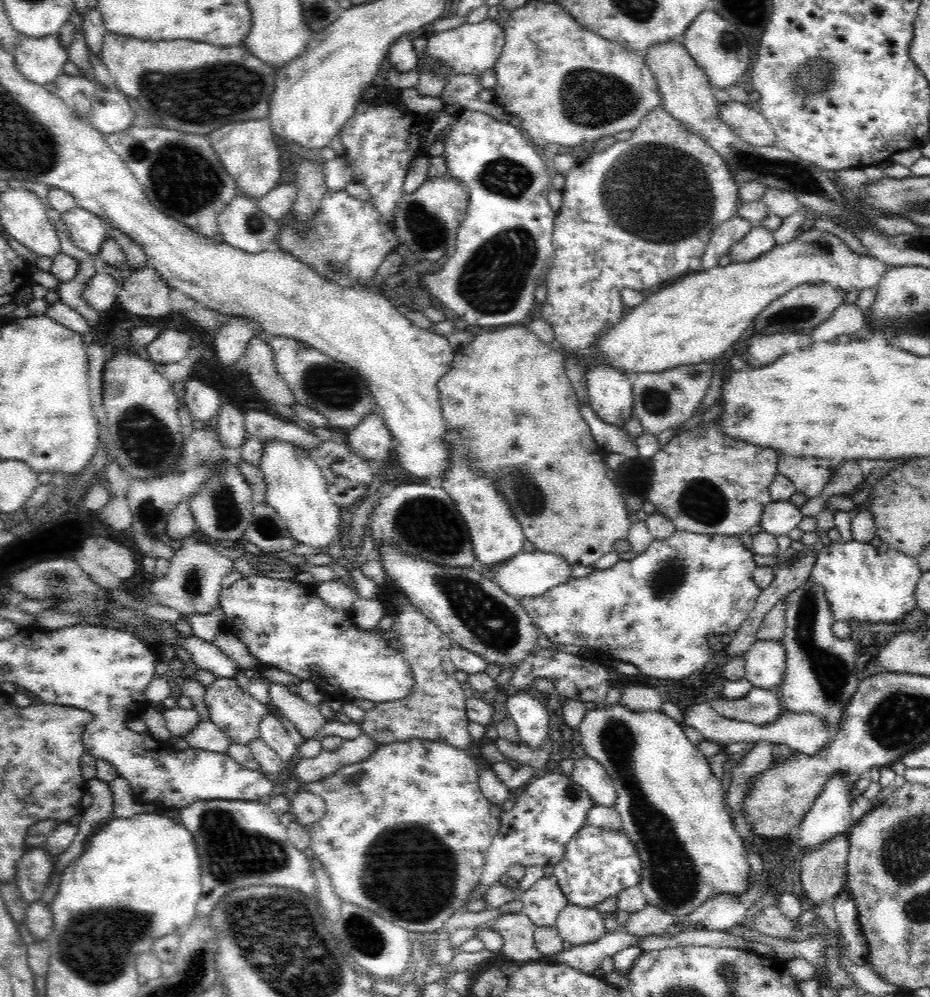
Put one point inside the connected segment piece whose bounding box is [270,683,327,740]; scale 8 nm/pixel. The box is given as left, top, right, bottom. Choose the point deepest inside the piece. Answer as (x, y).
(308, 720)

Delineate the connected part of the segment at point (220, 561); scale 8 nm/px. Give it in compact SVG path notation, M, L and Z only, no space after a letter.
M192 535L182 538L182 547L171 558L167 575L148 578L145 585L148 597L155 603L178 610L182 617L194 612L212 612L219 602L222 578L234 571L234 561L220 554L214 547L215 543L201 542Z

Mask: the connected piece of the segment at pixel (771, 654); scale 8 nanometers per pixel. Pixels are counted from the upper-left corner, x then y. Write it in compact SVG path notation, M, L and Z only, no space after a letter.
M781 640L757 641L743 656L745 678L756 688L774 688L783 680L786 652Z

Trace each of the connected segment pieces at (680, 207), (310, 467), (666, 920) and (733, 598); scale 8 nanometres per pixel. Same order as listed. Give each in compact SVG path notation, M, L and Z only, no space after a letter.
M662 105L654 108L652 112L648 112L644 116L642 122L640 122L640 126L633 130L631 138L616 141L601 152L584 153L576 166L570 169L570 172L565 176L565 185L561 188L562 206L560 206L560 212L556 215L553 228L554 260L552 268L550 268L547 277L543 280L547 288L547 295L540 310L540 318L543 318L552 325L555 339L562 344L567 352L571 352L575 356L581 356L584 359L584 363L588 366L585 378L587 381L589 405L603 422L614 424L614 426L623 429L624 424L632 418L632 410L634 408L633 385L631 384L629 374L623 374L623 372L619 372L609 362L603 362L598 357L598 351L592 349L592 344L600 338L600 334L606 328L616 326L624 318L625 313L622 309L625 307L625 304L622 302L622 293L620 293L622 292L622 288L639 291L646 289L654 290L661 282L666 282L666 280L672 280L672 278L680 276L684 277L685 275L702 270L701 258L713 230L717 226L720 226L720 224L724 224L726 220L739 216L739 188L740 186L735 183L731 170L728 169L728 165L726 165L724 159L711 146L708 146L708 143L701 136L692 134L681 124L680 120L672 118L670 113L666 112Z
M272 440L264 443L264 446L260 468L267 484L265 502L284 519L290 536L298 544L306 544L310 548L328 548L329 544L340 534L342 512L339 511L339 506L332 501L326 479L317 462L307 455L306 450L290 443L284 443L284 441Z
M644 906L638 912L632 912L624 925L624 930L634 936L663 935L669 926L681 922L680 916L661 910L658 906Z
M676 530L670 538L666 540L654 539L648 548L637 557L630 560L618 561L614 566L605 570L596 569L590 576L584 578L570 579L566 584L560 584L544 592L544 594L535 597L519 598L519 603L530 615L532 622L540 628L542 634L546 634L549 640L556 645L574 645L584 648L594 649L600 655L606 655L609 658L630 662L640 669L642 674L662 678L662 680L682 680L692 676L694 672L702 670L708 660L712 658L712 653L716 652L718 644L716 640L724 634L733 635L737 628L747 619L747 616L754 610L761 588L753 579L753 572L756 568L754 553L746 548L739 535L724 536L722 534L704 534L697 532L688 532Z

